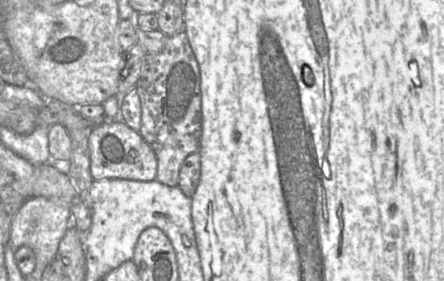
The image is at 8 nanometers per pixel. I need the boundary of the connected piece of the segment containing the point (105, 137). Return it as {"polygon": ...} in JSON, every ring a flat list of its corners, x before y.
{"polygon":[[108,119,94,127,88,138,90,170,94,180,129,179,153,181,157,176,158,161,153,148,140,132,134,131,123,121]]}

